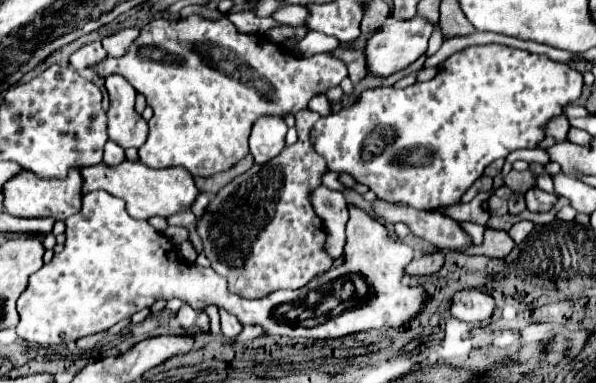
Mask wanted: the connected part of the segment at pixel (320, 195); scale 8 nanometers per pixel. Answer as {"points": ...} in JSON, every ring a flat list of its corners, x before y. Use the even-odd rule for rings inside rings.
{"points":[[321,185,313,191,313,209,317,209,317,215,325,221,331,257,339,259,345,247,345,223,349,217,345,197,339,191]]}

